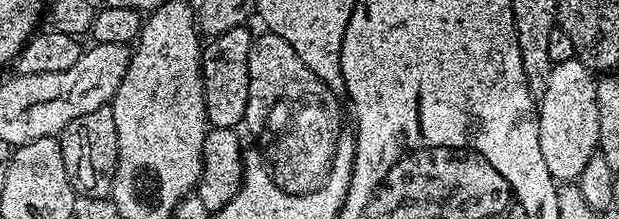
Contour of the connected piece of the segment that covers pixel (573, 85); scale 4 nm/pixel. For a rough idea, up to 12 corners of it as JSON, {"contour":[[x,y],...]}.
{"contour":[[558,63],[538,100],[540,152],[555,181],[597,153],[597,79]]}

